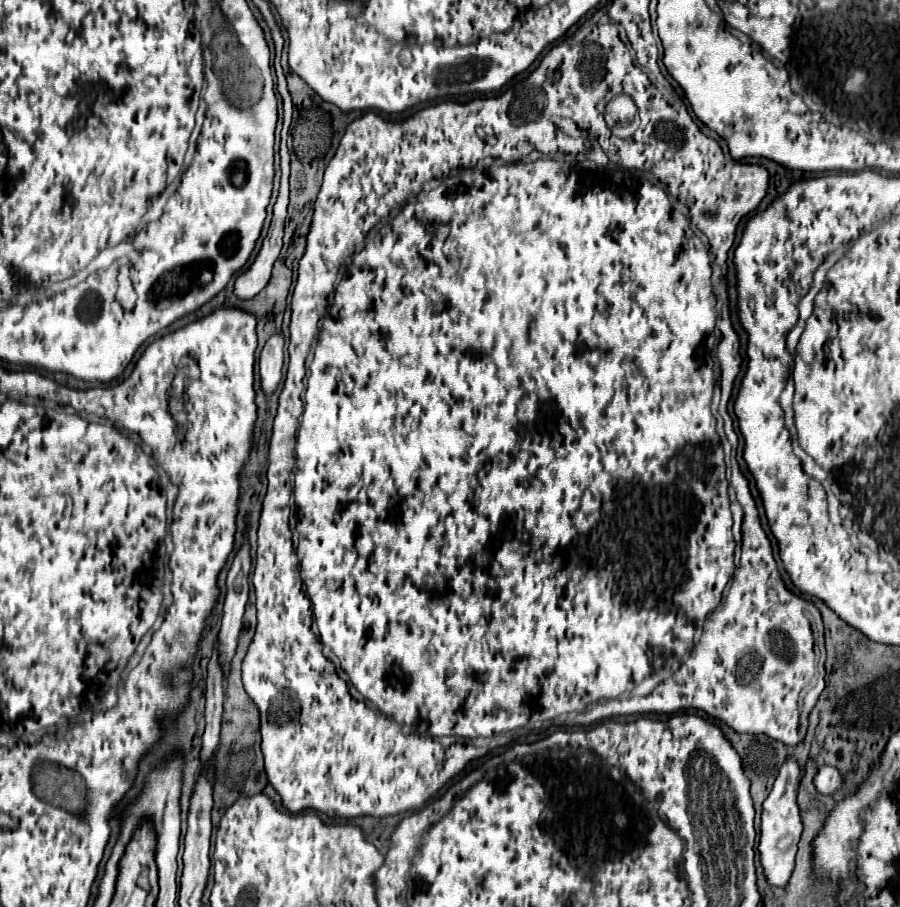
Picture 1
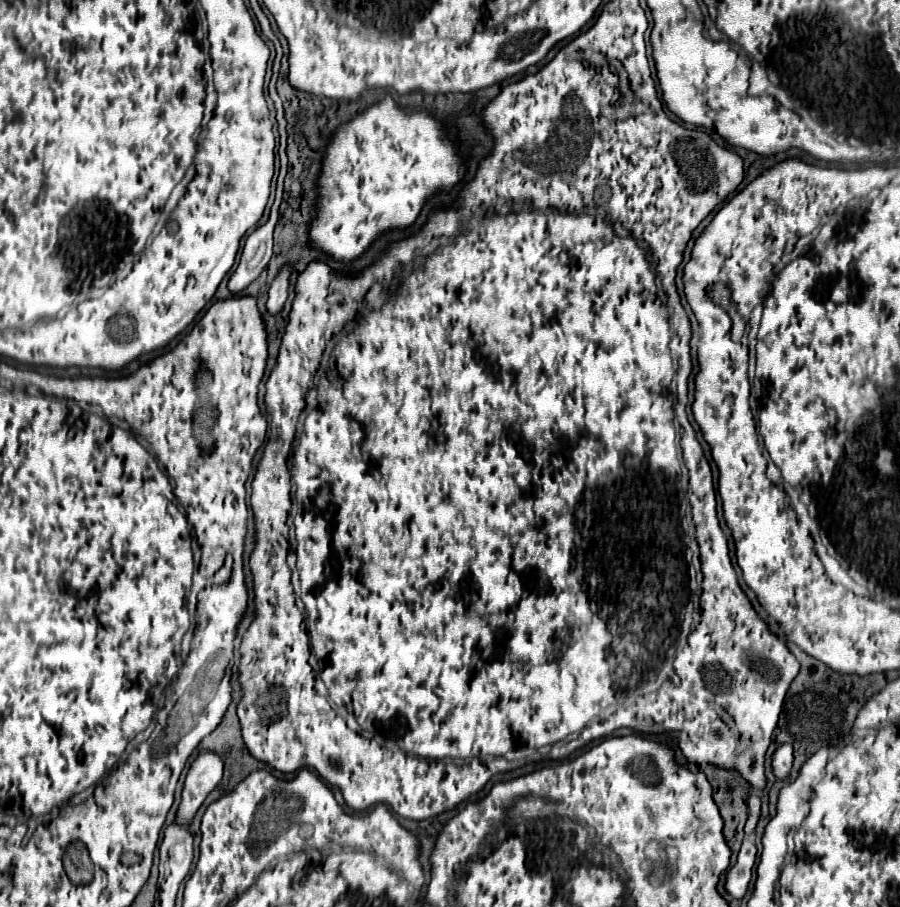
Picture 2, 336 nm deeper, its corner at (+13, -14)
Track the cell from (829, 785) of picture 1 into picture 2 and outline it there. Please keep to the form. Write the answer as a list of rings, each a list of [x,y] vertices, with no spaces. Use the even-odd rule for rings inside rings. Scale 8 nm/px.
[[[782,744],[772,754],[772,772],[776,778],[784,780],[790,774],[790,768],[792,768],[792,746]]]

